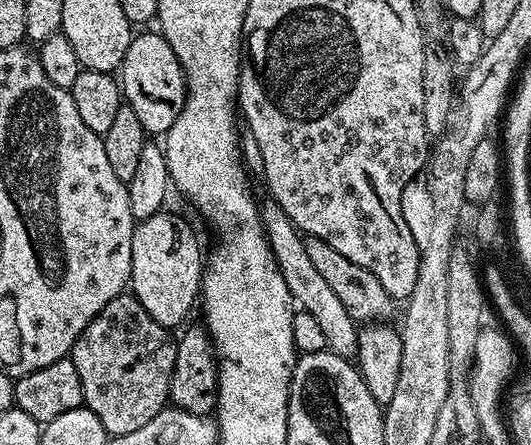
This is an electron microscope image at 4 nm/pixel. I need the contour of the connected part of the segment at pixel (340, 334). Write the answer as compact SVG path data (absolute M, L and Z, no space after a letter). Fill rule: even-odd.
M272 202L262 203L259 208L261 214L261 225L265 231L267 242L273 251L275 262L283 274L283 282L287 282L287 290L291 293L294 301L304 311L310 312L319 322L319 327L323 329L325 347L336 354L336 356L352 357L357 350L357 333L359 331L358 321L347 314L347 306L339 302L338 296L331 291L331 286L315 270L315 265L307 255L307 246L302 233L293 225L291 218L277 204Z

